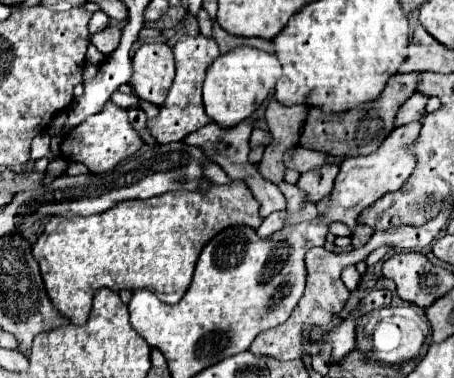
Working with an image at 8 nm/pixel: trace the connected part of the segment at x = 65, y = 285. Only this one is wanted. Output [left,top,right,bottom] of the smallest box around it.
[33,180,261,326]

